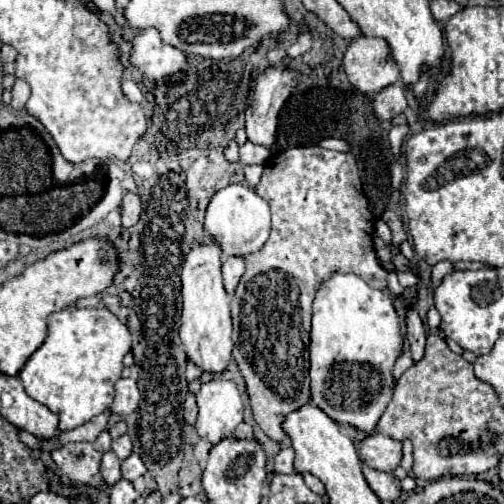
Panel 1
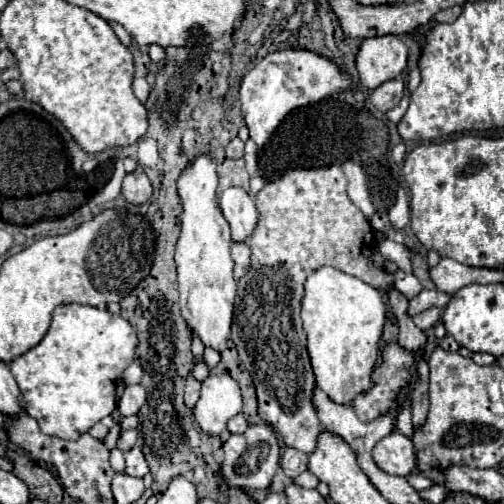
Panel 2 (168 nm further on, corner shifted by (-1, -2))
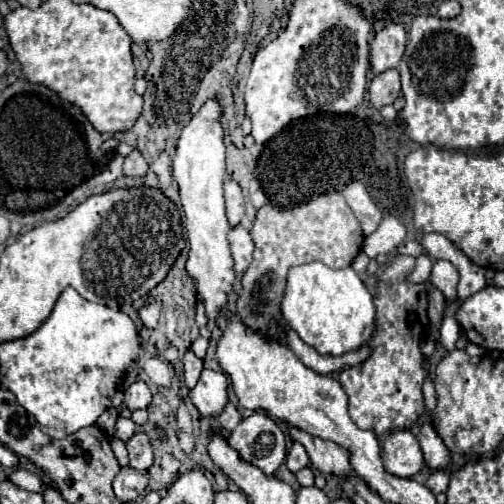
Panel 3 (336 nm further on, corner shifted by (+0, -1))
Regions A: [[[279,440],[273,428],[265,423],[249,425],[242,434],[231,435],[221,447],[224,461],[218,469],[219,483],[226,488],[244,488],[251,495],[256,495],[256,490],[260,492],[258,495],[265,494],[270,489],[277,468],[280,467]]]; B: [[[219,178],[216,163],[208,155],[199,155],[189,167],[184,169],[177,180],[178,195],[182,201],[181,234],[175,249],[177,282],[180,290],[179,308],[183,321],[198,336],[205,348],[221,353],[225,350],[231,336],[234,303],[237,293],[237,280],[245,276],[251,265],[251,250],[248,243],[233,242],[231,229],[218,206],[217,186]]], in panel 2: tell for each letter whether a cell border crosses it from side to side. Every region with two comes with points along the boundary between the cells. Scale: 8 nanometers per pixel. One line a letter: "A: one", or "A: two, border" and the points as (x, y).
A: one
B: two, border (233, 242), (230, 245), (229, 251), (233, 262), (232, 276), (236, 281)

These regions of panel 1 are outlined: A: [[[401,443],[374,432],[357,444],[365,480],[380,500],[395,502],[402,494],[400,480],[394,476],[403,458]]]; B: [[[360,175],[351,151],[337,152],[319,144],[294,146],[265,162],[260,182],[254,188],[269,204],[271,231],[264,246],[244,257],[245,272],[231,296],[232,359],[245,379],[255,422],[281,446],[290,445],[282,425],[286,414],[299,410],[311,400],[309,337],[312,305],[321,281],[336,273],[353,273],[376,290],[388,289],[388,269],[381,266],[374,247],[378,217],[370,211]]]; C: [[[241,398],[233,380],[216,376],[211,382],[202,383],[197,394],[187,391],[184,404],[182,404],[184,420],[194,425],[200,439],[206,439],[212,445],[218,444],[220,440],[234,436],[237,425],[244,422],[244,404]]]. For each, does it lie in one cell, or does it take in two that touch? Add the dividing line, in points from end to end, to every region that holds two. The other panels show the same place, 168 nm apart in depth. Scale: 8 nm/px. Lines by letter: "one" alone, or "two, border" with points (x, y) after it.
A: two, border (362, 461), (372, 468), (393, 473)
B: one
C: two, border (196, 394), (197, 415), (194, 424)

